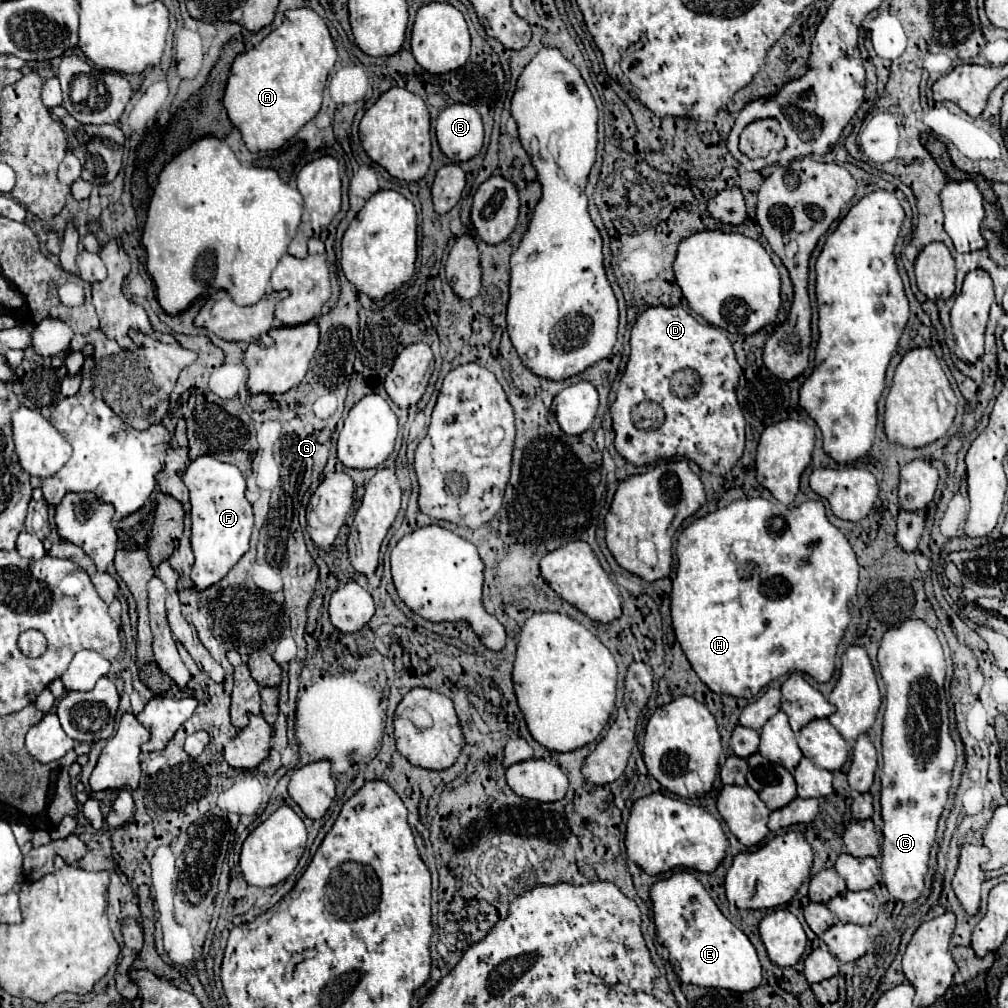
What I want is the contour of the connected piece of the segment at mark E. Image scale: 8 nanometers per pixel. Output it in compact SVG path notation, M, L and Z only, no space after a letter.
M677 872L667 880L657 882L651 888L651 900L653 900L653 918L657 926L657 934L663 940L663 946L669 950L669 960L677 962L679 966L679 978L687 984L697 984L705 988L725 988L733 992L749 992L761 984L761 962L757 958L757 952L749 938L731 924L709 892L703 888L703 884L689 872Z

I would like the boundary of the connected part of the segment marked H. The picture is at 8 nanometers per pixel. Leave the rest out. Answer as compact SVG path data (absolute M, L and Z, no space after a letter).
M765 498L737 500L713 514L707 514L705 518L697 518L683 530L683 534L677 540L677 574L671 590L671 616L673 616L675 636L697 676L717 694L729 694L749 700L757 696L759 690L767 686L771 680L777 680L779 676L791 672L803 672L815 678L817 682L829 682L835 672L837 646L851 620L847 604L851 596L855 596L857 592L857 582L859 582L859 564L855 552L849 540L841 534L841 530L827 520L825 506L821 500L807 500L795 508L787 508L783 504L771 504Z

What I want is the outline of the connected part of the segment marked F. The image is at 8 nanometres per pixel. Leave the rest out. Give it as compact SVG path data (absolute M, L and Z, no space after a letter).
M199 456L187 466L183 482L191 494L191 548L195 554L191 580L197 590L205 590L217 584L249 550L253 510L245 498L245 478L233 464Z

